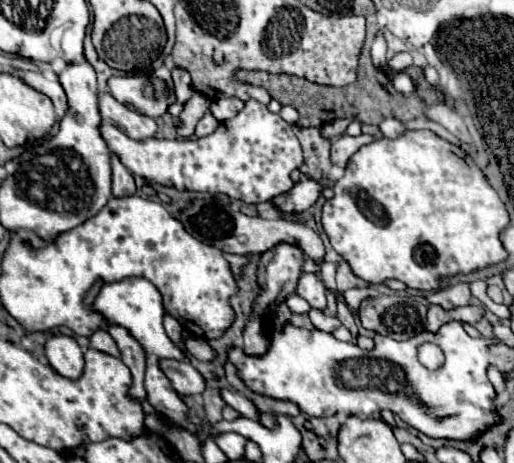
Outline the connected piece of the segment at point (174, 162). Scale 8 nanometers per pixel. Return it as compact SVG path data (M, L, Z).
M257 99L245 101L245 107L233 119L219 123L215 133L201 139L135 141L109 123L101 123L101 135L111 153L115 153L131 173L145 181L189 191L225 193L245 203L265 203L289 191L293 187L289 173L303 163L301 145L291 125L277 113L271 113L267 105L257 103Z

